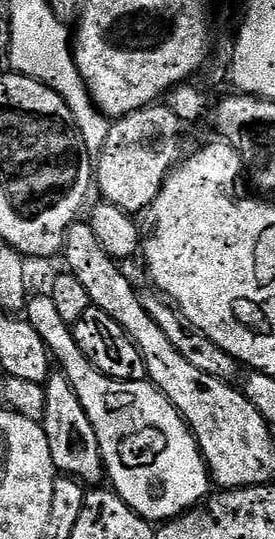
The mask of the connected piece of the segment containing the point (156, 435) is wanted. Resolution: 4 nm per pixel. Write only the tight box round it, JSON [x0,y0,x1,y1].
[25,296,213,523]

